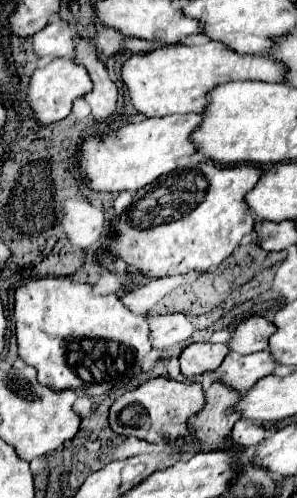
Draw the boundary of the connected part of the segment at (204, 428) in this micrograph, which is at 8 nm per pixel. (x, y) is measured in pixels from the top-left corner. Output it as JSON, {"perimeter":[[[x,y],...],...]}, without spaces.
{"perimeter":[[[211,383],[211,387],[205,391],[205,409],[201,415],[191,419],[193,437],[201,439],[201,443],[209,447],[223,449],[221,439],[225,439],[231,427],[241,419],[241,415],[235,411],[235,405],[241,401],[241,397],[243,393],[235,391],[227,383]]]}

